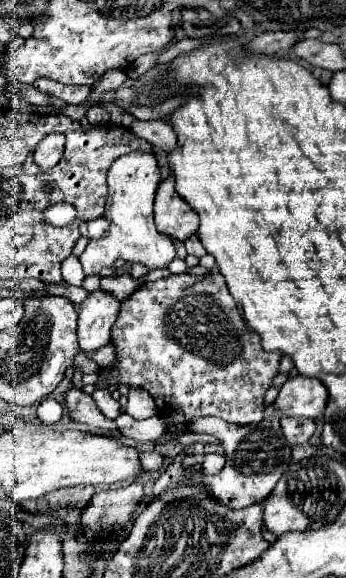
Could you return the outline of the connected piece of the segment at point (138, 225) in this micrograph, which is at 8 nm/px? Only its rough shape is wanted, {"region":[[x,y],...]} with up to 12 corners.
{"region":[[153,153],[109,167],[109,231],[79,257],[85,275],[117,261],[169,267],[175,245],[153,223]]}

